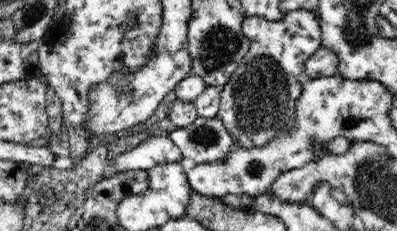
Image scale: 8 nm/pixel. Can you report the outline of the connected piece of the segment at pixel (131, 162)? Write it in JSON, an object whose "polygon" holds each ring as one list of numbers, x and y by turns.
{"polygon":[[167,135,148,137,130,151,114,156,110,163,117,169,116,173,125,170,150,170,158,164,184,161,180,149]]}

